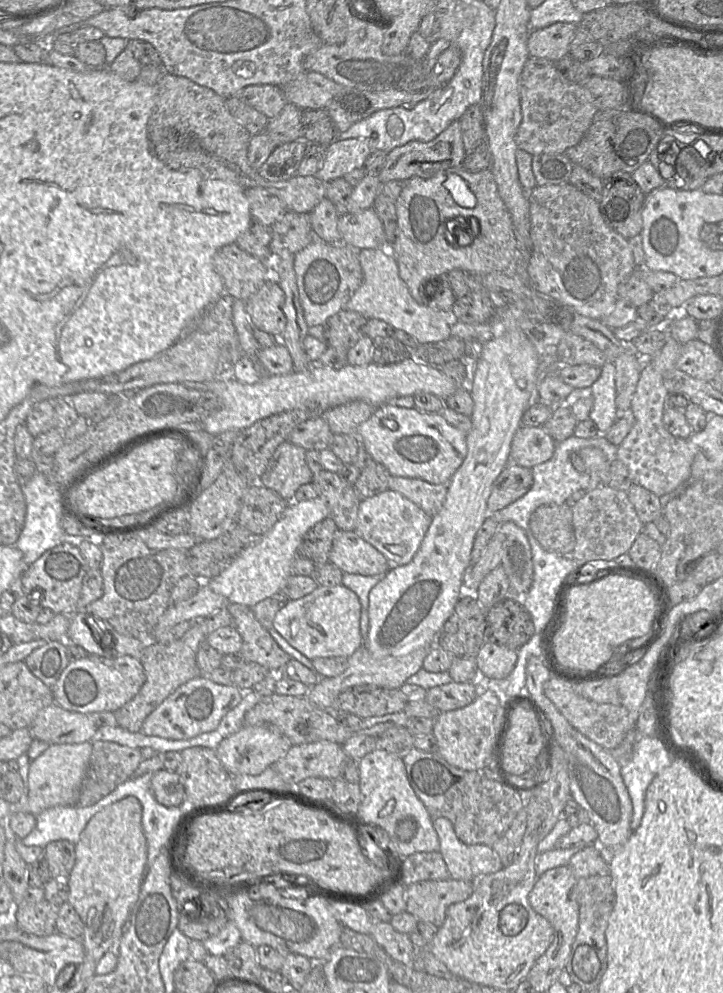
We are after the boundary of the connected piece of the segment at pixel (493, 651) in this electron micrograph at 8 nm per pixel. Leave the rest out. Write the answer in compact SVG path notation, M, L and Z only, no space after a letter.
M485 642L476 655L479 676L486 681L499 681L514 670L518 651L496 643Z

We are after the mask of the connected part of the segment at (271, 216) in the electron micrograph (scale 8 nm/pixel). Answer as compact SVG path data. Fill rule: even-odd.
M264 188L245 189L254 222L271 227L288 211L285 204Z

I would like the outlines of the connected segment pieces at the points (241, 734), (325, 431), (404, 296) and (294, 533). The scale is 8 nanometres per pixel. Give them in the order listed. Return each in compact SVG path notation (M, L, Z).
M244 726L223 739L215 753L229 775L259 775L283 758L292 746L291 741L278 731L259 726Z
M313 417L298 424L287 440L303 447L306 451L321 451L329 448L333 435L328 423L322 417Z
M387 248L363 249L358 252L363 282L345 308L369 319L380 319L413 336L419 344L434 343L451 337L450 315L444 315L428 304L417 302L399 275L394 256Z
M319 496L315 499L301 502L290 501L282 517L270 531L262 535L257 543L249 546L231 560L218 576L203 582L205 582L215 593L225 597L228 603L244 604L252 608L258 602L282 591L285 580L292 575L291 566L295 557L298 555L298 548L305 533L317 522L328 516L328 507Z

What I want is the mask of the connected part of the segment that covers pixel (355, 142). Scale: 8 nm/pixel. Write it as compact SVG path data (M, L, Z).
M334 139L324 147L324 158L315 176L324 183L344 178L354 169L363 168L371 153L365 139Z

